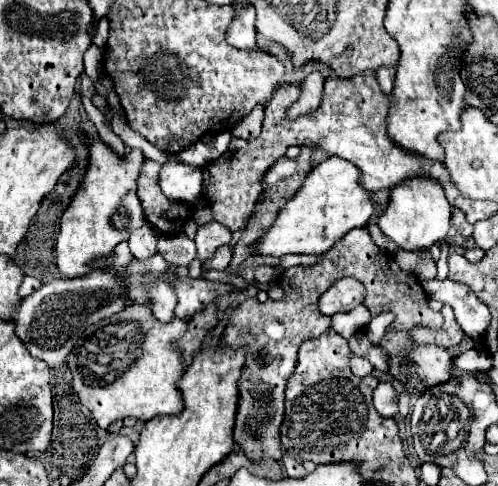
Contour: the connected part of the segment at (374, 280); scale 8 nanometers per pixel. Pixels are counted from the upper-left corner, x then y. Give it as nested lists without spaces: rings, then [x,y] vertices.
[[[352,229],[348,231],[340,241],[334,243],[334,247],[324,253],[320,257],[320,261],[316,265],[310,267],[290,267],[286,271],[282,271],[282,275],[278,277],[278,285],[284,289],[284,297],[282,301],[274,301],[268,299],[266,303],[258,303],[258,299],[246,299],[242,301],[230,315],[230,321],[226,325],[226,331],[222,335],[222,343],[226,345],[246,345],[248,347],[248,357],[246,357],[246,365],[242,369],[242,377],[240,377],[240,403],[238,403],[238,415],[236,415],[236,427],[234,427],[234,439],[240,445],[240,449],[252,459],[252,461],[260,461],[264,457],[282,459],[282,451],[280,451],[280,423],[282,423],[282,415],[284,415],[284,389],[286,389],[286,381],[292,375],[296,363],[298,363],[298,347],[308,339],[308,319],[310,319],[310,311],[318,309],[318,299],[320,295],[338,279],[342,277],[352,277],[360,283],[364,283],[366,287],[366,297],[364,297],[364,305],[368,307],[368,311],[374,315],[382,313],[382,311],[392,311],[396,317],[390,325],[390,329],[394,331],[408,331],[412,327],[416,327],[418,323],[438,329],[442,325],[442,313],[432,311],[428,305],[428,295],[422,289],[420,281],[416,275],[406,273],[398,267],[398,263],[394,261],[394,257],[390,257],[386,251],[378,249],[368,231],[362,229]]]

